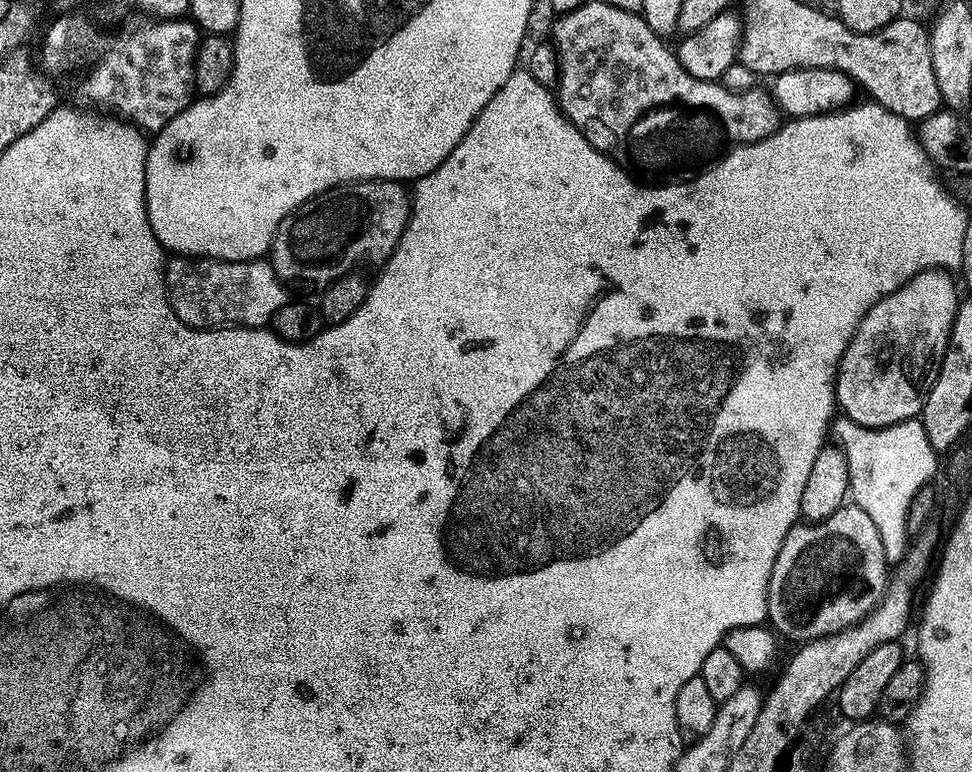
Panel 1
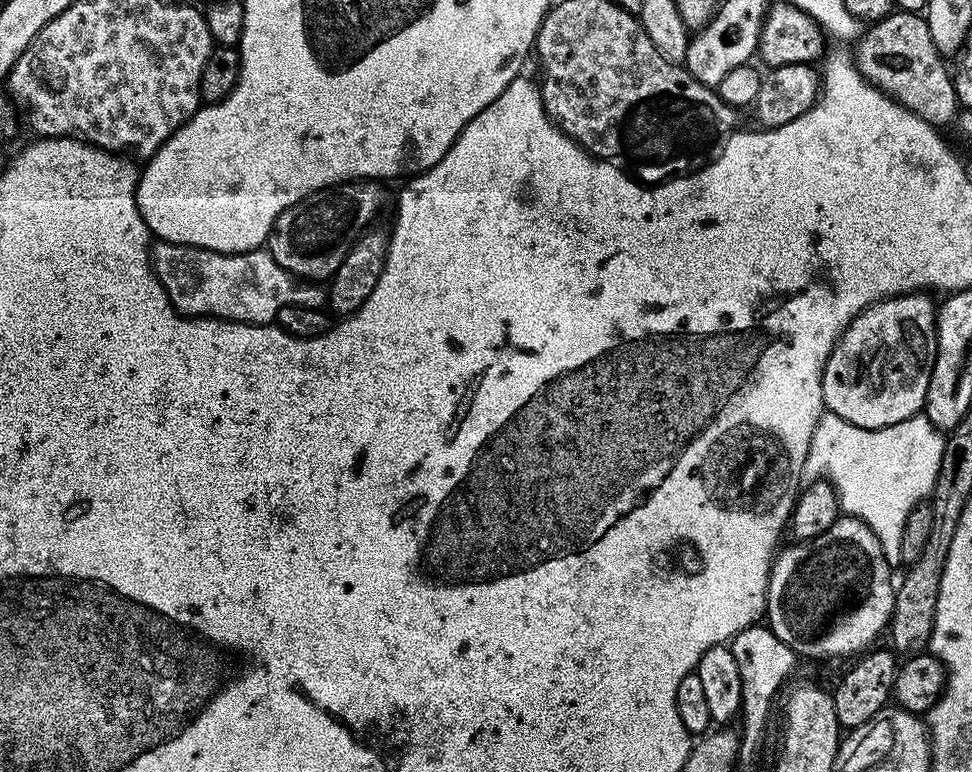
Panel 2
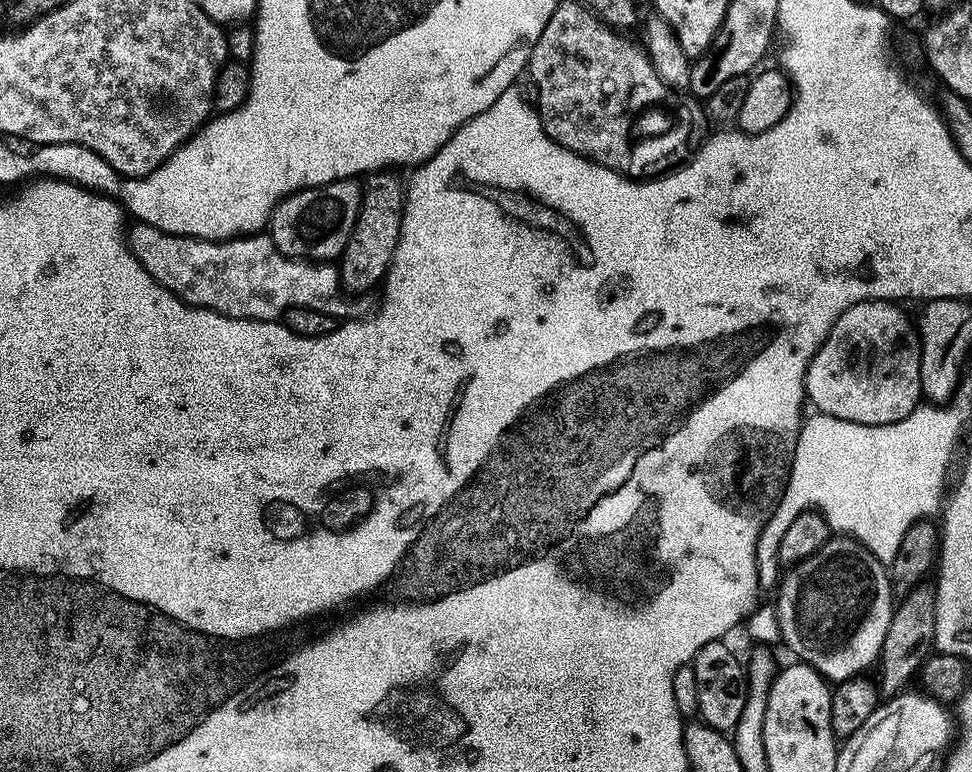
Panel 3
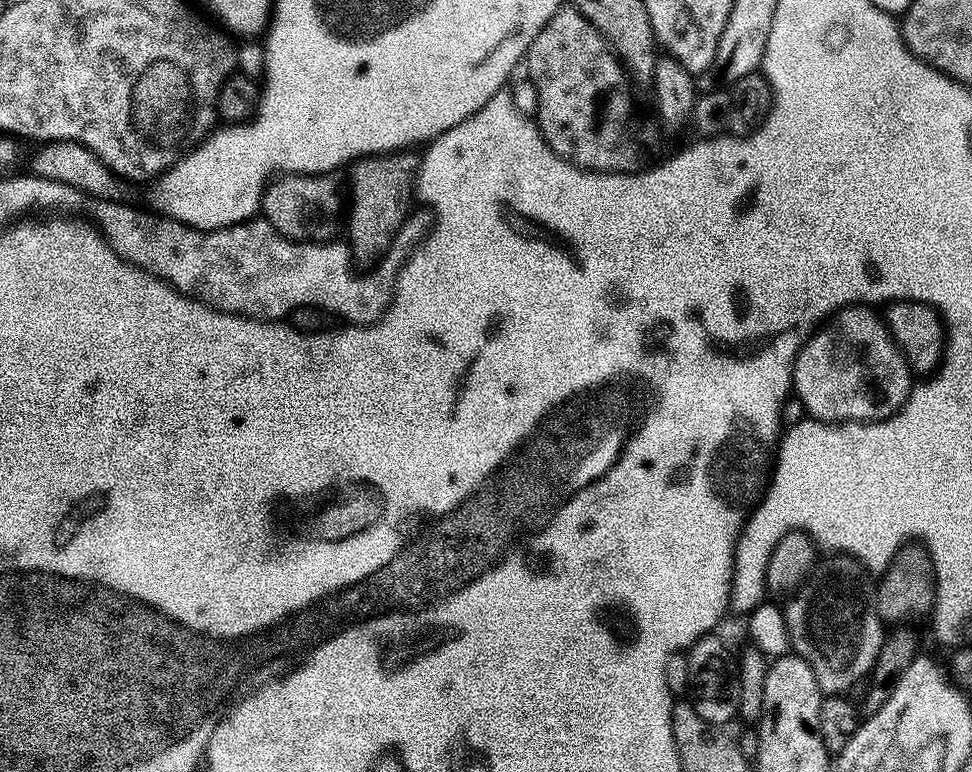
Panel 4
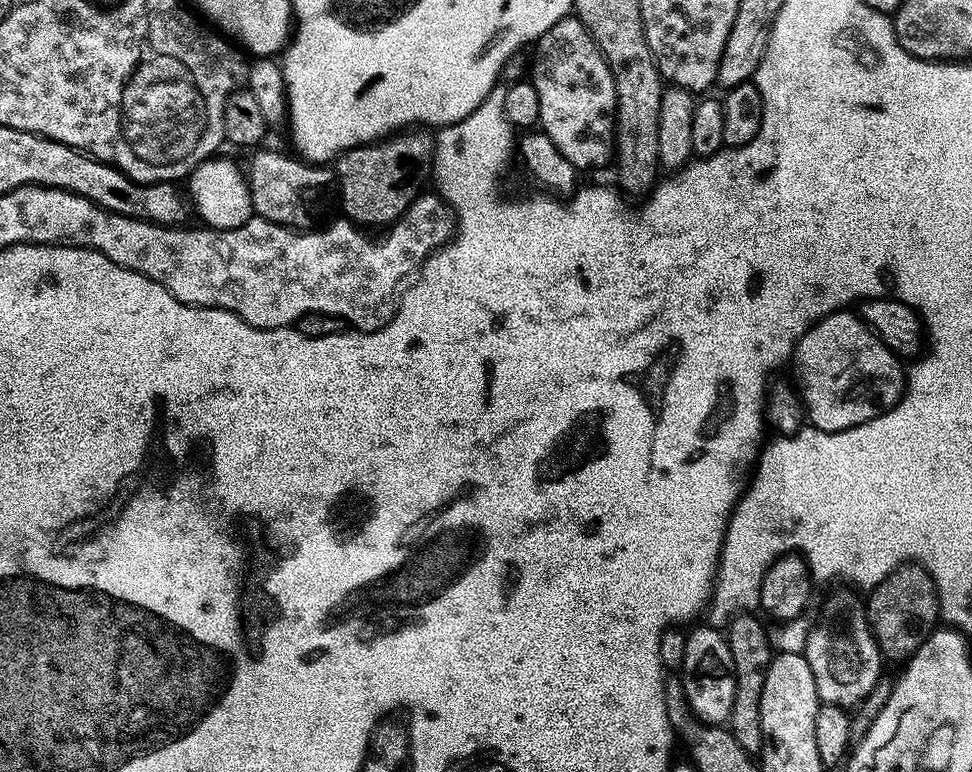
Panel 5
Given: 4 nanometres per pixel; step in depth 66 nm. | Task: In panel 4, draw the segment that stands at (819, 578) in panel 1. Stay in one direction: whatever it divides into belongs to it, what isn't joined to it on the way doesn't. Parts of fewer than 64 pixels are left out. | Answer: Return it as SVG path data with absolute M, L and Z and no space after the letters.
M832 554L827 558L817 563L782 609L791 651L814 670L821 693L848 694L875 667L886 624L876 608L877 581L873 573L853 556Z

